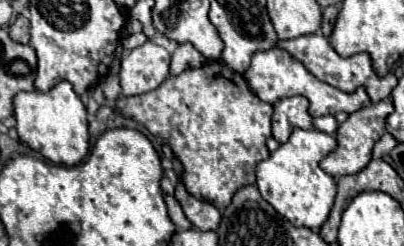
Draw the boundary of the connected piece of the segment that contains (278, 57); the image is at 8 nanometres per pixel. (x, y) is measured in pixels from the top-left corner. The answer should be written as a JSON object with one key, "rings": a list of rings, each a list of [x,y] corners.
{"rings":[[[271,49],[271,51],[263,51],[263,53],[255,53],[249,71],[245,73],[245,79],[251,87],[251,91],[267,101],[267,103],[275,103],[277,99],[283,97],[291,97],[291,95],[303,95],[309,101],[309,115],[311,117],[321,117],[321,115],[335,115],[339,111],[345,113],[353,113],[359,111],[361,107],[371,105],[365,89],[357,89],[355,93],[343,93],[335,87],[329,87],[327,83],[319,81],[317,77],[313,77],[305,65],[299,59],[293,59],[293,55],[289,55],[285,49]]]}

